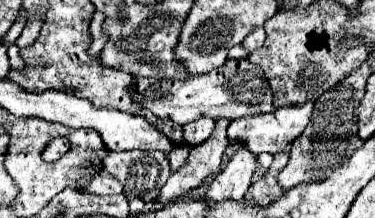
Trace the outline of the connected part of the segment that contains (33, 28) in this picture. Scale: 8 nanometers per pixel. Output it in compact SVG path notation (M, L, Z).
M31 18L31 20L27 20L27 24L25 24L21 36L17 38L17 46L19 46L19 48L25 48L25 46L29 46L31 42L35 42L35 38L39 36L41 24L43 24L43 20L39 20L39 18Z

